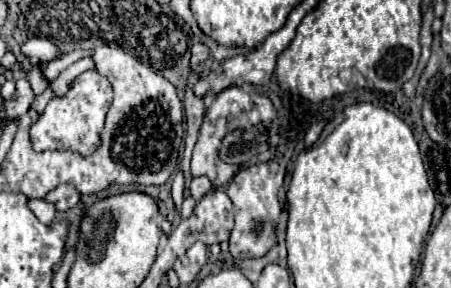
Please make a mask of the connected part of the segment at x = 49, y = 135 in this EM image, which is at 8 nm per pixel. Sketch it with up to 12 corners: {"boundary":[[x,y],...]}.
{"boundary":[[70,81],[30,127],[36,151],[98,149],[112,85]]}

